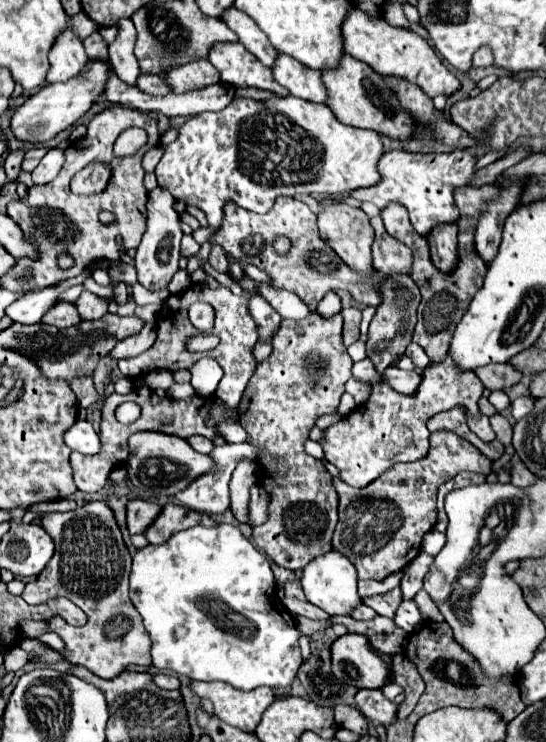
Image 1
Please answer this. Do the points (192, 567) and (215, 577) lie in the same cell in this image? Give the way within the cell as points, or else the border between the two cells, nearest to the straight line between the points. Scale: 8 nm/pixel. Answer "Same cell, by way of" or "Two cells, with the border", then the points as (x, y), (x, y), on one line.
Same cell, by way of (203, 568)

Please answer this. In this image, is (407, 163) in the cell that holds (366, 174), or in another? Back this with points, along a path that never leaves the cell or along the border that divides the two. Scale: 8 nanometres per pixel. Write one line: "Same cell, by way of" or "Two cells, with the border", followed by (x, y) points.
Two cells, with the border (348, 195), (353, 189), (367, 188), (380, 181), (381, 176), (377, 171), (377, 163), (383, 152)

